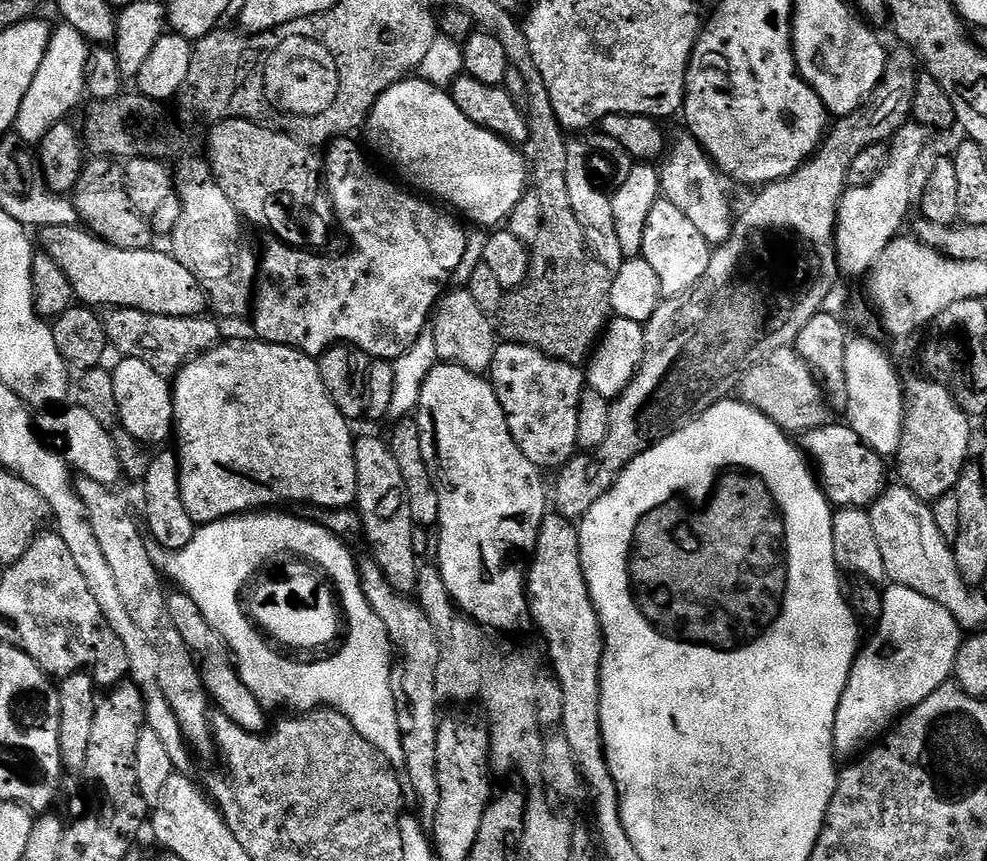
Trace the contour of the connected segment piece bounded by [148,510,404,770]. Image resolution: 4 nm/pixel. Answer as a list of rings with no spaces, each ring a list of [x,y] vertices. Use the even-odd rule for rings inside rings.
[[[260,510],[255,514],[227,516],[225,520],[197,527],[194,538],[190,538],[190,546],[181,552],[168,553],[152,542],[148,553],[163,575],[176,583],[179,591],[194,598],[194,606],[202,610],[206,622],[210,622],[210,626],[214,626],[216,633],[228,643],[242,682],[246,682],[265,709],[280,708],[285,704],[292,708],[288,710],[299,714],[317,708],[333,708],[350,718],[354,730],[358,730],[370,746],[377,748],[393,768],[403,769],[404,751],[398,730],[398,714],[390,690],[394,653],[378,614],[374,614],[370,602],[366,602],[366,594],[362,594],[357,561],[352,561],[351,554],[336,541],[330,529],[299,520],[296,516],[279,516],[276,512],[279,511]],[[290,552],[321,564],[325,577],[341,591],[338,600],[346,613],[348,644],[341,646],[337,656],[329,655],[327,663],[304,665],[296,658],[288,661],[279,658],[279,651],[262,638],[248,620],[245,609],[236,605],[246,572],[258,572],[266,560]]]

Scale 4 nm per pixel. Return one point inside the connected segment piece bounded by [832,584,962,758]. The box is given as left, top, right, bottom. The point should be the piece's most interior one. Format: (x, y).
(914, 650)

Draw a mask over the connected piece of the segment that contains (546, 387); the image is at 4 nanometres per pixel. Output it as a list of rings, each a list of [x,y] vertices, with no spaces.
[[[500,342],[492,359],[490,383],[498,394],[498,402],[506,414],[506,422],[518,450],[522,450],[522,454],[526,454],[537,468],[559,470],[577,455],[578,406],[580,395],[586,391],[585,373],[577,365],[555,360],[529,345]]]

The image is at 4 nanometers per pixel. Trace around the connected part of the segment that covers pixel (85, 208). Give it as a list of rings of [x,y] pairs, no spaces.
[[[89,159],[80,171],[80,177],[75,190],[70,194],[70,199],[76,206],[79,223],[93,236],[115,248],[129,247],[128,228],[134,227],[138,222],[141,223],[142,217],[128,201],[124,186],[124,170],[115,159]]]

